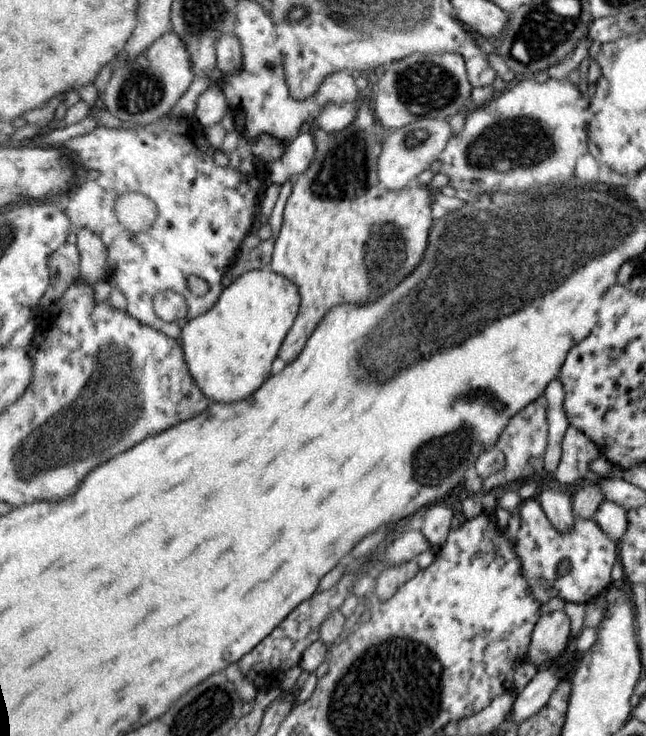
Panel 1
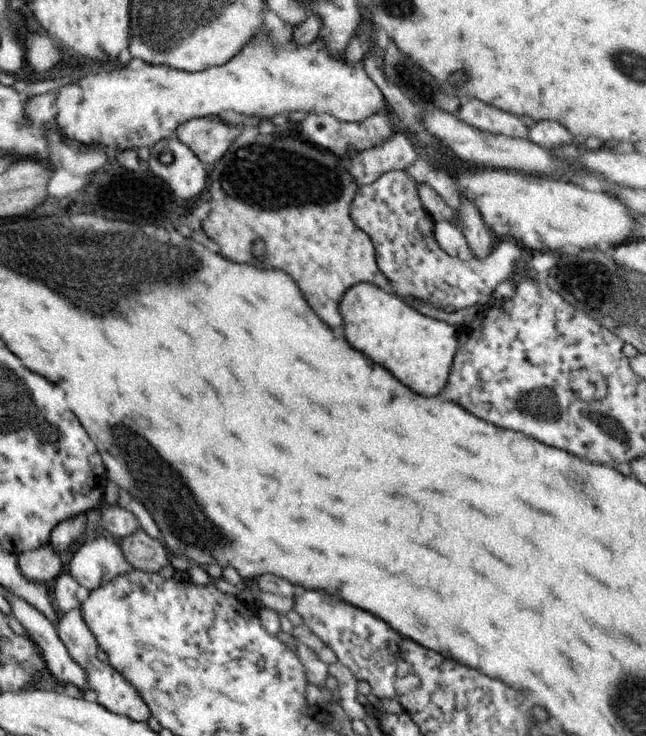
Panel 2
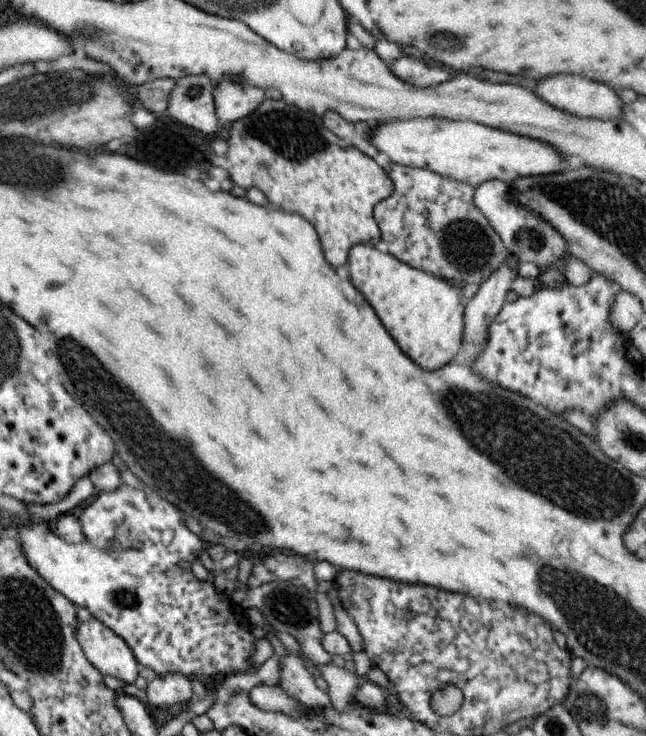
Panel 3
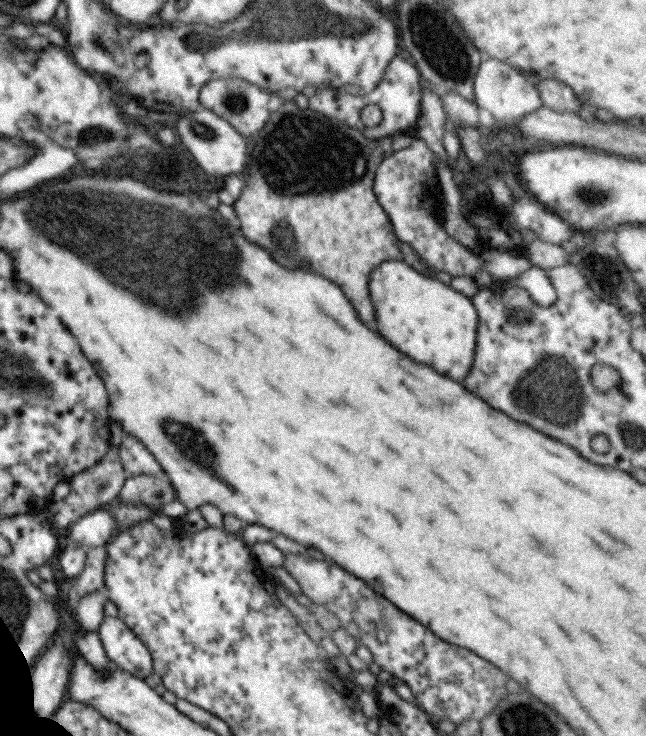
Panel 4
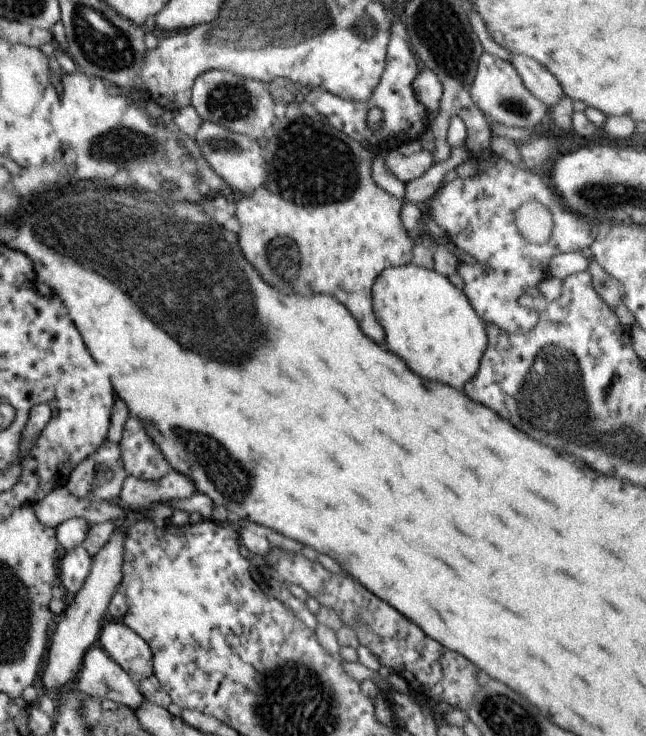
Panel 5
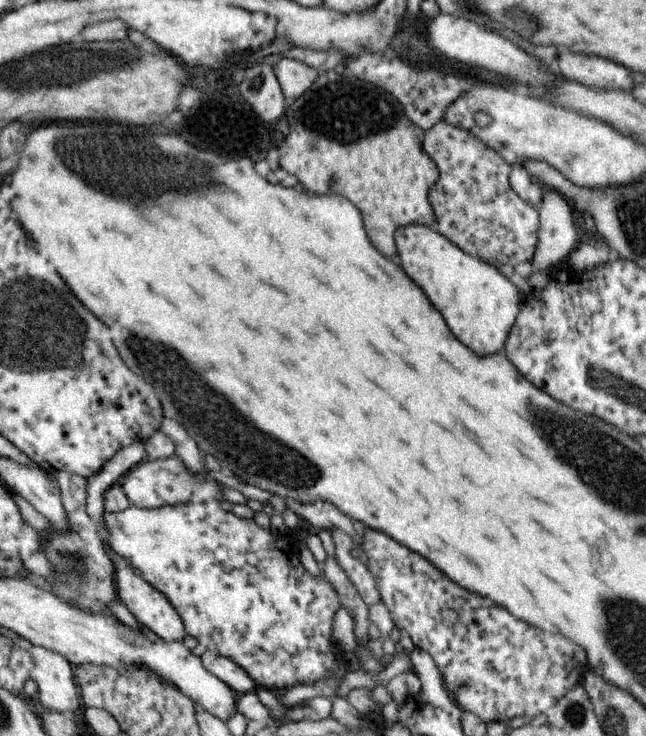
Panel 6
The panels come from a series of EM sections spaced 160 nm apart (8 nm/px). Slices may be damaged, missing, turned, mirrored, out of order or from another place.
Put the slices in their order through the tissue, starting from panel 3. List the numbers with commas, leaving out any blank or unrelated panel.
3, 6, 2, 4, 5, 1

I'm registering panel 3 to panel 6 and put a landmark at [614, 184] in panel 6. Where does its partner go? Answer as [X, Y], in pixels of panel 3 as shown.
[577, 191]

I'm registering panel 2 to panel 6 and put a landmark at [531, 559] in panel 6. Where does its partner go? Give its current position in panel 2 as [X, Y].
[493, 595]

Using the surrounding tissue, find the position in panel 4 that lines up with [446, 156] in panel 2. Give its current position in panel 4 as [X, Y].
[471, 126]

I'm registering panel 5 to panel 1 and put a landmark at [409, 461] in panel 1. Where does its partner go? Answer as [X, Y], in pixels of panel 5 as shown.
[273, 479]

